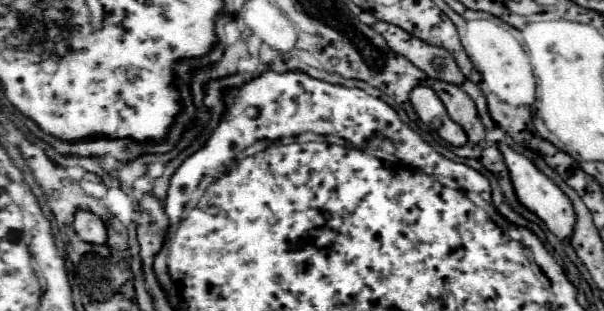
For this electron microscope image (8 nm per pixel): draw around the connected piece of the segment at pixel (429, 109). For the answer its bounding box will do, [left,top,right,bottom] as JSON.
[411,85,467,147]

